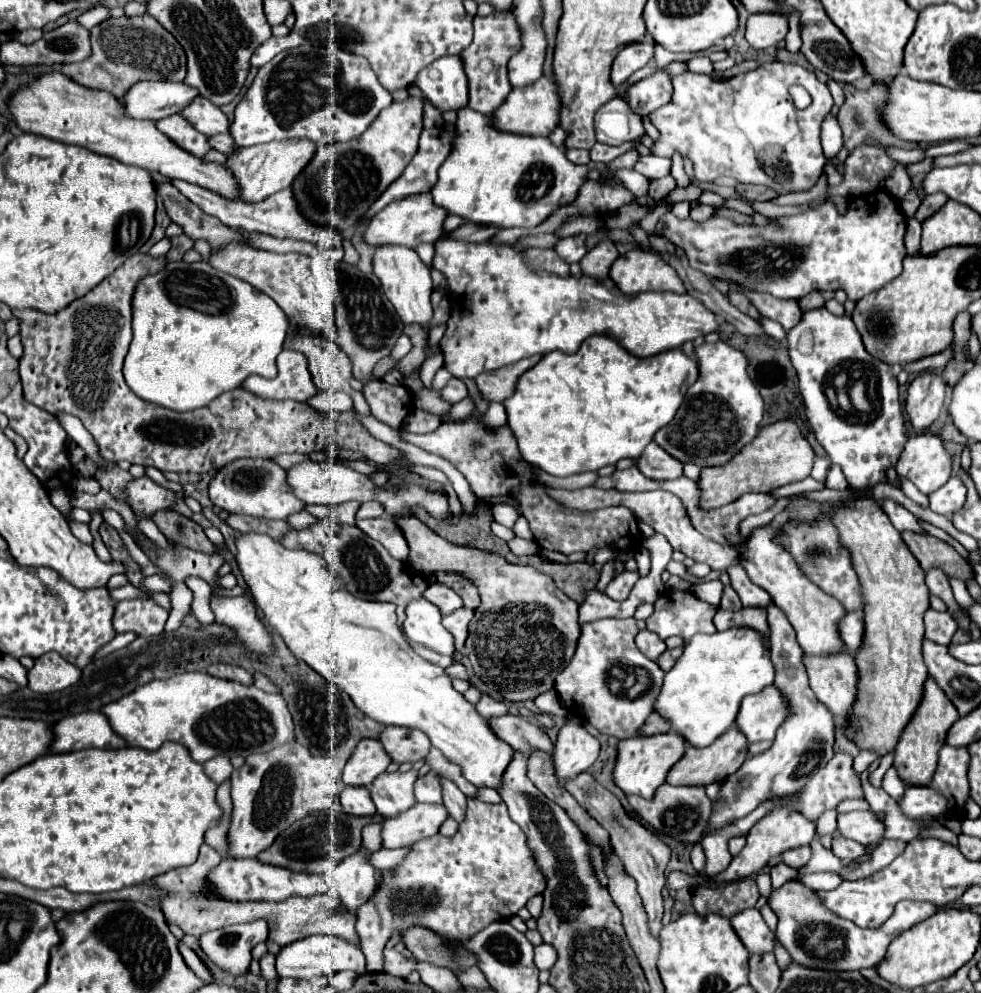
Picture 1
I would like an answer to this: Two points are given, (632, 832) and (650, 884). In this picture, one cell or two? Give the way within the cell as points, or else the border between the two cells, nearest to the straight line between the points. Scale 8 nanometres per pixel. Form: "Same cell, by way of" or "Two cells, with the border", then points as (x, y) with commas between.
Same cell, by way of (647, 874)

